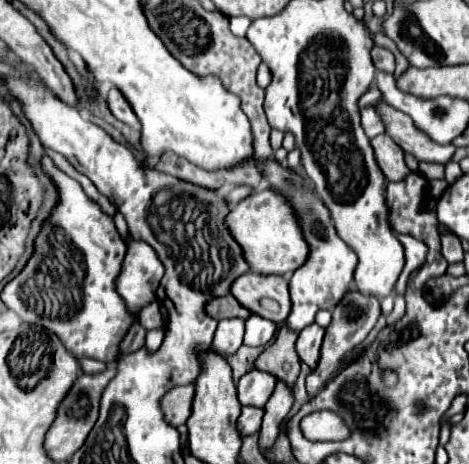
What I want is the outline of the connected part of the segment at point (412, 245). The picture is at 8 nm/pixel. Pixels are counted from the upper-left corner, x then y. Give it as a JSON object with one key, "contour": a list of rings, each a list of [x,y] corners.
{"contour":[[[398,235],[400,243],[404,245],[404,255],[406,255],[406,265],[402,269],[402,275],[396,283],[396,293],[404,293],[406,291],[406,283],[408,283],[408,277],[414,269],[418,269],[424,261],[426,261],[426,255],[428,255],[428,247],[424,241],[420,239],[414,239],[412,235]]]}

